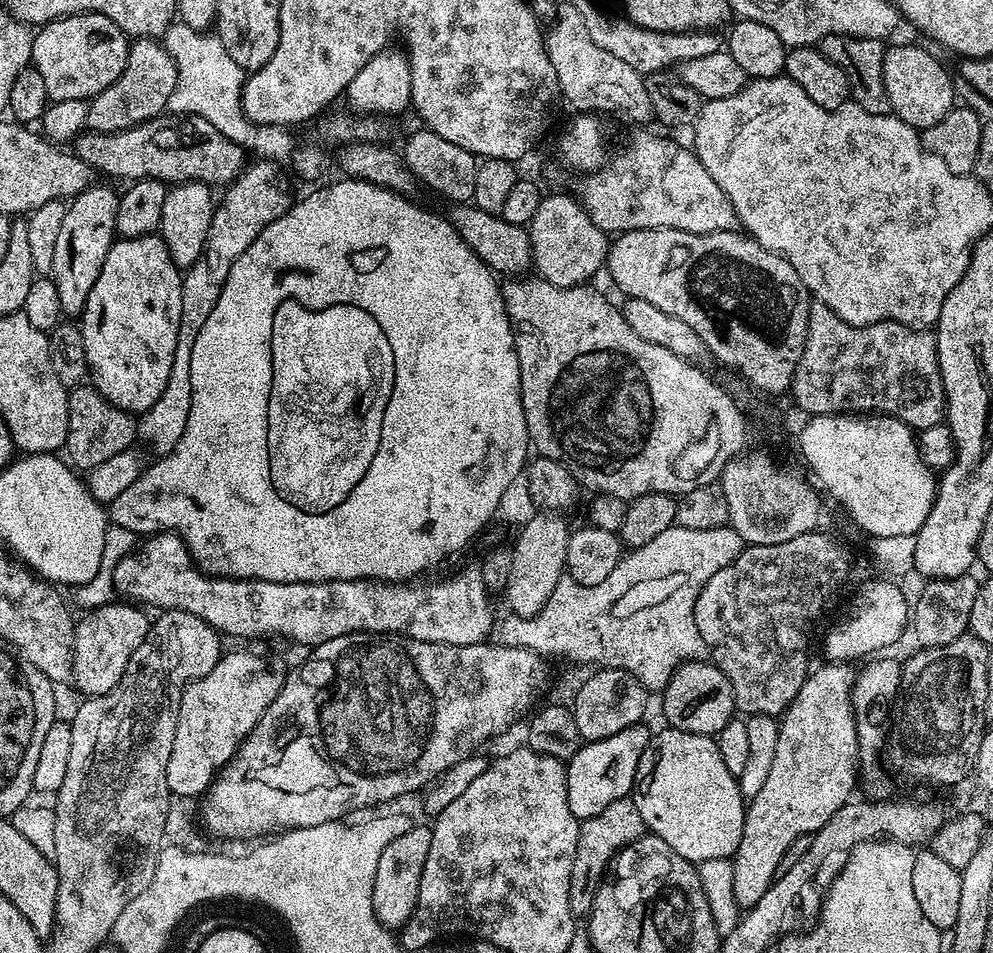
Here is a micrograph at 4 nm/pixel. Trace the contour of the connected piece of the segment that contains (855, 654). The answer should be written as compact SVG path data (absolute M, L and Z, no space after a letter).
M888 578L868 580L856 592L848 613L824 636L824 652L832 662L854 662L856 658L871 657L879 648L888 648L900 640L910 624L910 600L904 597L899 583Z

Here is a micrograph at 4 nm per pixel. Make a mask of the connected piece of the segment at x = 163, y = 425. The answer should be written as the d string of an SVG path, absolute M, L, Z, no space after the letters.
M205 262L198 263L192 268L187 269L182 276L182 318L178 326L178 346L174 350L174 366L170 366L170 382L166 382L166 390L162 390L162 398L150 406L148 412L143 413L138 420L138 436L141 441L145 440L150 447L156 451L157 457L167 456L178 446L178 438L186 430L186 418L190 418L190 406L192 405L192 387L190 386L190 354L194 350L194 338L198 338L198 330L206 326L206 318L210 318L210 310L218 302L221 283L214 280L210 272L210 266Z

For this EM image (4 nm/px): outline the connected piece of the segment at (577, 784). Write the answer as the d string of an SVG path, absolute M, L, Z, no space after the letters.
M641 722L626 730L618 730L618 734L610 734L610 738L589 740L576 751L572 760L567 761L568 801L577 820L594 818L594 814L602 814L610 802L623 800L631 793L638 762L654 735L653 729L646 725Z

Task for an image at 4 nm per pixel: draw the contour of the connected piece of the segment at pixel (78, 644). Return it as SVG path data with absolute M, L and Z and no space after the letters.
M120 603L124 604L104 604L75 621L71 683L76 684L81 697L101 696L114 690L126 670L126 662L130 662L130 654L134 654L146 638L150 627L149 613L135 603Z

